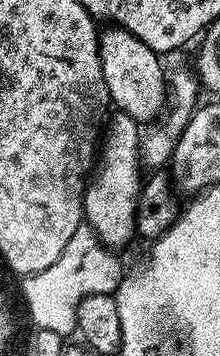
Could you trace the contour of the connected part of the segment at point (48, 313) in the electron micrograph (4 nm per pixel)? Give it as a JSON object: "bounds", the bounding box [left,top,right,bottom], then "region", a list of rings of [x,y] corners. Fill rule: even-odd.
{"bounds":[23,223,115,330],"region":[[[84,223],[73,231],[69,243],[65,243],[65,251],[57,255],[57,263],[45,271],[26,274],[23,281],[23,301],[27,304],[27,313],[31,316],[35,329],[62,330],[63,325],[75,325],[74,312],[63,313],[63,293],[72,299],[88,293],[111,293],[114,290],[115,277],[107,273],[111,269],[112,250],[100,241],[99,236],[90,225]]]}

